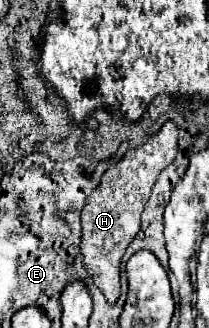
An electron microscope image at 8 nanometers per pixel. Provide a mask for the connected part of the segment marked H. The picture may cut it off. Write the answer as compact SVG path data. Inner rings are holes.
M166 121L162 125L162 129L148 143L126 151L126 155L118 163L112 163L106 169L106 173L102 175L102 183L98 185L98 189L88 197L88 205L82 211L82 243L80 243L80 249L84 255L84 267L94 277L94 283L102 289L108 303L116 303L116 299L120 295L120 263L122 263L122 257L126 253L126 247L134 241L134 237L140 231L140 215L142 215L142 209L144 209L144 205L152 193L152 185L156 183L162 169L166 169L176 159L176 151L178 151L178 129L176 129L176 123Z

